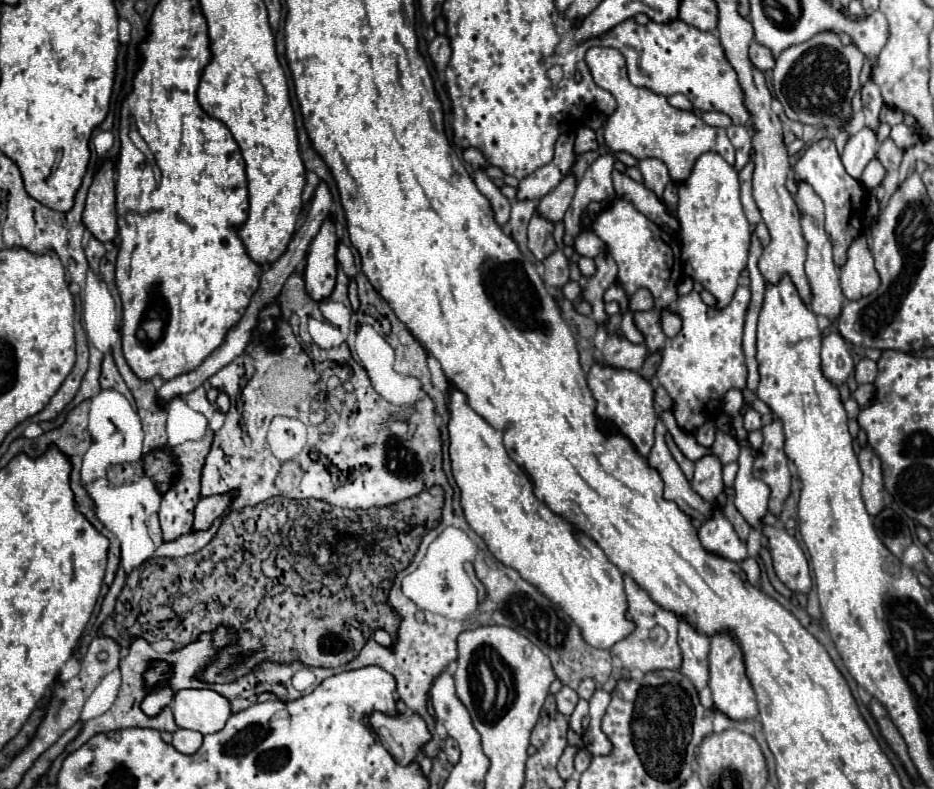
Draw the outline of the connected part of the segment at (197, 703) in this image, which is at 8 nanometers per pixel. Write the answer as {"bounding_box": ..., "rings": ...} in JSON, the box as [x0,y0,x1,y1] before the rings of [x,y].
{"bounding_box":[171,689,231,735],"rings":[[[181,689],[175,693],[171,711],[179,729],[211,735],[231,717],[231,703],[213,689]]]}

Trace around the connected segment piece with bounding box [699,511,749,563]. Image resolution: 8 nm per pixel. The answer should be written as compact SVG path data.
M715 511L709 521L699 527L699 541L705 551L741 563L749 557L745 543L733 531L733 525L721 511Z

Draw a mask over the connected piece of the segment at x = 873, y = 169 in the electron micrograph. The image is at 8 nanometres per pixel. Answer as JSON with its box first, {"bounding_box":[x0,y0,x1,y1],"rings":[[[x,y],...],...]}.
{"bounding_box":[861,159,885,191],"rings":[[[871,159],[869,165],[867,165],[865,171],[863,171],[861,183],[863,183],[869,191],[873,191],[873,189],[883,181],[883,177],[885,177],[885,169],[883,169],[883,165],[879,163],[879,159]]]}

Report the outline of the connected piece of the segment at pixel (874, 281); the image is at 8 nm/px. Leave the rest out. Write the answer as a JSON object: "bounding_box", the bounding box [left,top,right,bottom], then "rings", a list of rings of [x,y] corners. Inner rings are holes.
{"bounding_box":[841,237,879,301],"rings":[[[859,237],[847,251],[847,263],[841,267],[841,289],[849,301],[871,295],[879,287],[879,275],[873,267],[873,255],[867,239]]]}

